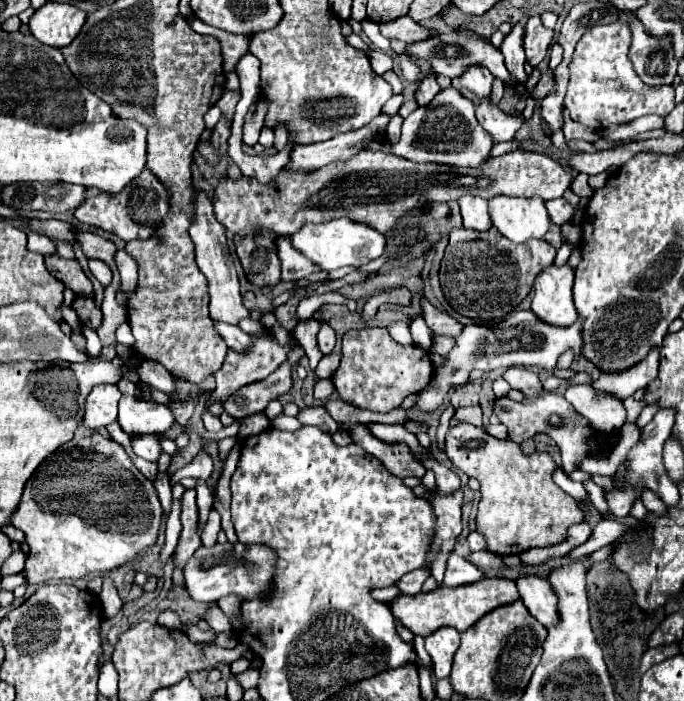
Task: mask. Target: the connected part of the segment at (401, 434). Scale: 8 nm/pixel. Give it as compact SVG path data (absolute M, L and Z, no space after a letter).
M372 422L372 424L368 424L368 428L370 428L370 432L372 432L378 440L382 440L382 442L388 442L388 444L404 442L404 444L412 446L412 450L416 450L420 456L426 456L426 454L432 456L432 452L430 452L428 448L422 448L422 446L418 444L416 436L410 434L408 430L404 430L404 426L400 426L400 424L378 424L378 422Z

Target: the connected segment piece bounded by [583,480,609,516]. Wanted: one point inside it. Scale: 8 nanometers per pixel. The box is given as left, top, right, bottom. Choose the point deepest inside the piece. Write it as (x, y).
(596, 495)

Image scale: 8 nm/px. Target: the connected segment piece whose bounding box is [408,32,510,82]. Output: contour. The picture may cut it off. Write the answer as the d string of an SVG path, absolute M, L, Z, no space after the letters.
M450 32L450 34L442 34L442 38L430 38L424 42L408 44L408 52L414 58L426 60L432 66L434 74L442 74L448 78L456 78L458 74L462 74L462 70L466 70L466 66L478 64L478 66L488 68L496 78L500 78L504 82L510 80L510 72L504 66L504 58L502 58L500 50L494 48L490 42L484 42L484 40L480 40L468 32Z

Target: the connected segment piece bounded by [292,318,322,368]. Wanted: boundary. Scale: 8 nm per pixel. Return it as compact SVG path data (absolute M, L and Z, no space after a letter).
M311 318L307 321L299 321L292 331L298 344L304 348L306 356L310 358L310 368L316 368L320 358L322 358L322 352L320 352L317 345L319 330L320 323Z

